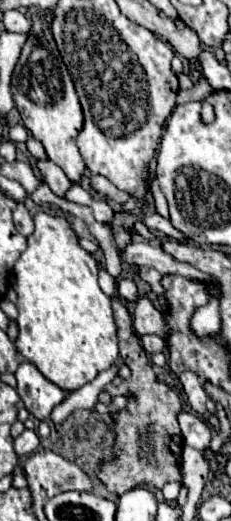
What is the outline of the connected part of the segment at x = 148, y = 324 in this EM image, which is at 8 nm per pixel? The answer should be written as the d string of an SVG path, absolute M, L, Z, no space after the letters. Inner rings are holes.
M138 298L134 308L134 330L136 334L158 334L166 338L166 324L162 312L158 312L148 298Z

